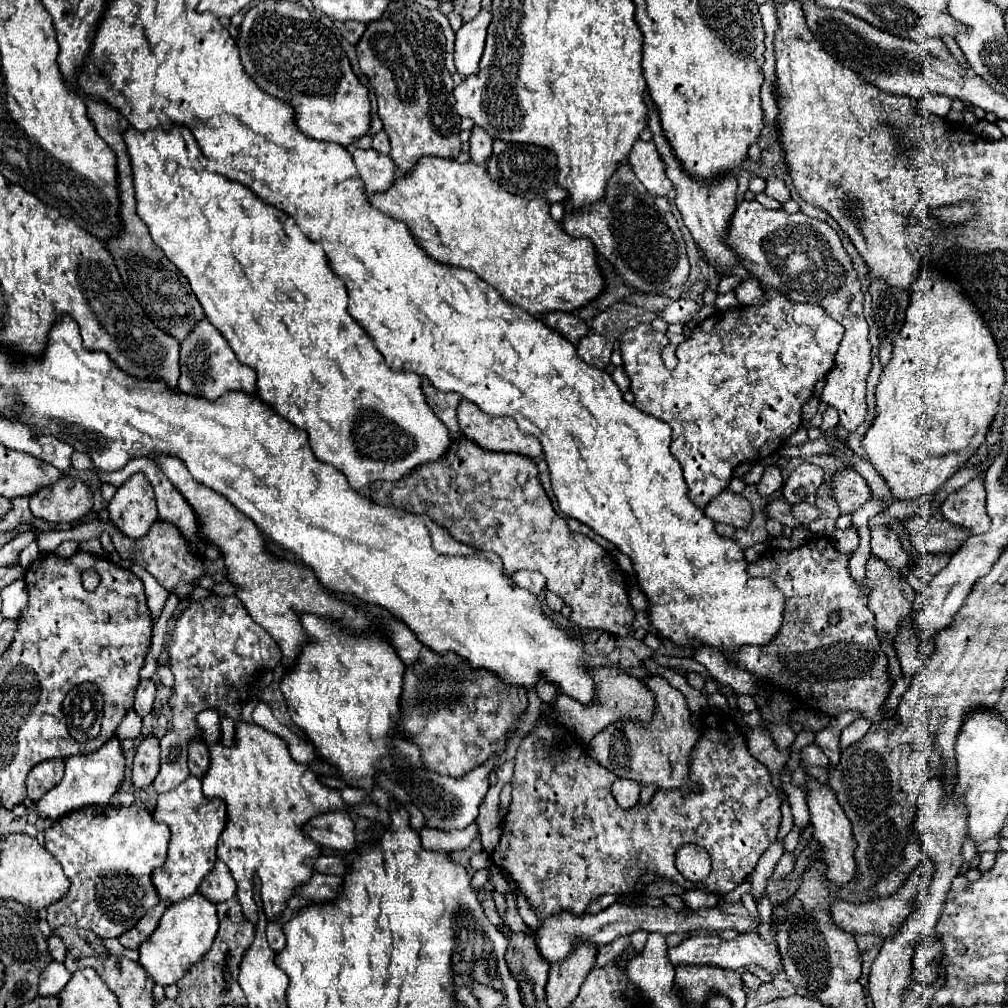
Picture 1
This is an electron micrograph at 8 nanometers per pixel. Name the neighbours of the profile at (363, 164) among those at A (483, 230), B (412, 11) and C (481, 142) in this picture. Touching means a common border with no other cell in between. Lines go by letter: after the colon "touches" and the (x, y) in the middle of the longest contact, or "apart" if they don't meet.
A: touches (388, 188)
B: touches (394, 162)
C: apart

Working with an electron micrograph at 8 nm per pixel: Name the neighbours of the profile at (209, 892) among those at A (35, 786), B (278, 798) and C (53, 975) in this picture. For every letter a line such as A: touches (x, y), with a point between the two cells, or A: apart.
A: apart
B: touches (230, 873)
C: apart

